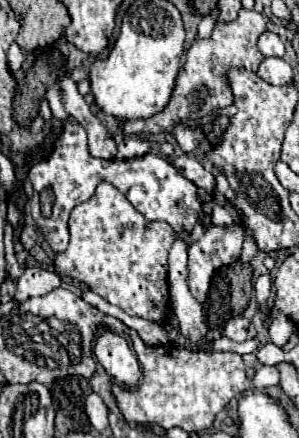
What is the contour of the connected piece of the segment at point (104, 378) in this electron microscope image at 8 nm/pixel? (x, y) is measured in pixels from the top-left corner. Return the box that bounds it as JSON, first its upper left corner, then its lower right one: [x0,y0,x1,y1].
[90,367,120,415]

